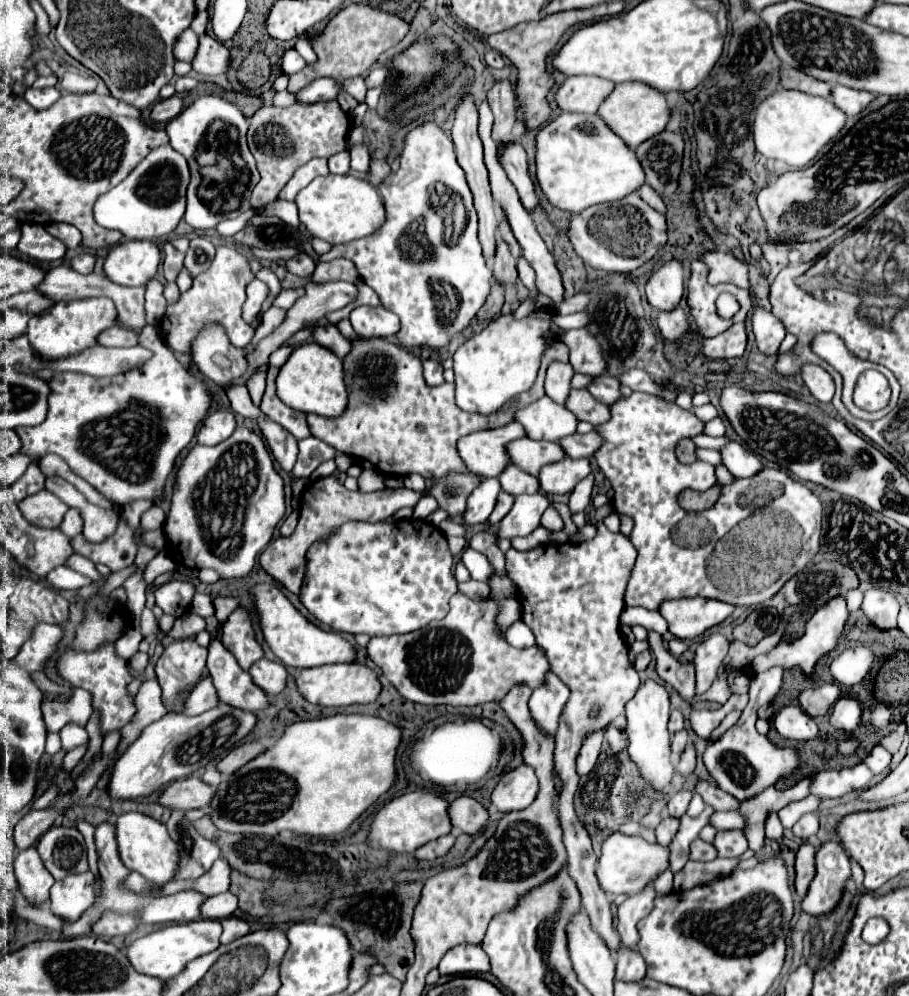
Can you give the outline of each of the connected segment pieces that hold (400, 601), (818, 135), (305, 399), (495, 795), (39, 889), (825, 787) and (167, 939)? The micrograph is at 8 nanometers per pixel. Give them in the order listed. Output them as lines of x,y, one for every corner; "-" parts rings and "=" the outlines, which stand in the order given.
408,518
408,520
384,520
384,522
376,522
376,524
370,524
370,522
364,522
364,520
358,520
358,522
346,522
342,524
342,528
336,528
334,532
330,532
328,536
316,540
308,552
306,552
306,574
304,574
304,582
302,582
302,588
298,592
298,598
302,602
302,606
320,622
324,624
326,628
332,628
336,632
346,632
346,634
368,634
368,636
392,636
392,634
406,634
406,632
414,632
426,624
430,624
432,620
440,620
446,616
448,612
448,600
452,598
452,594
458,592
456,588
456,578
454,578
454,556
450,554
450,548
448,548
448,540
446,536
436,528
432,526
428,520
416,520
416,518
=
778,90
758,106
754,120
754,142
762,156
782,160
792,168
806,168
808,162
812,162
818,152
842,132
844,124
846,114
830,100
802,94
798,90
=
302,344
292,352
288,362
280,368
278,374
278,398
290,408
304,414
318,414
324,418
336,418
346,412
348,390
344,384
344,366
334,352
322,348
320,344
=
522,764
504,774
492,792
492,804
500,812
514,812
530,806
538,794
538,778
534,768
=
36,848
20,850
14,860
14,870
16,870
20,892
28,898
28,902
36,906
42,906
44,902
48,902
54,878
42,864
42,858
38,856
=
858,764
854,768
842,768
842,770
826,770
818,772
814,776
812,794
818,794
822,798
840,798
848,792
864,790
872,780
870,768
866,764
=
194,920
188,924
174,924
134,940
126,948
126,956
138,972
170,980
172,976
178,976
178,972
182,972
188,962
216,950
220,946
220,934
222,934
222,924
218,920

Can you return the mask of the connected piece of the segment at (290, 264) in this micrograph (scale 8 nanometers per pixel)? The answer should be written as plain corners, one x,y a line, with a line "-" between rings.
298,250
298,254
286,262
288,272
292,272
296,276
304,276
304,278
308,278
314,272
314,266
316,264
314,264
312,256
308,252
304,252
304,250

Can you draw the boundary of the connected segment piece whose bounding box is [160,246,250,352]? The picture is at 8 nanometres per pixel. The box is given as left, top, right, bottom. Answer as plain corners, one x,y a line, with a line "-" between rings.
220,246
216,248
216,258
212,260
210,268
202,272
202,276
194,278
194,284
190,290
182,292
180,298
174,304
166,306
166,314
162,318
162,336
168,342
168,346
176,352
190,352
190,342
196,336
198,324
206,320
214,320
222,324
228,332
228,338
238,348
242,346
242,338
250,336
250,324
242,318
242,306
246,302
246,284
248,274
238,274
238,266
248,266
246,258
242,254
236,254
236,250

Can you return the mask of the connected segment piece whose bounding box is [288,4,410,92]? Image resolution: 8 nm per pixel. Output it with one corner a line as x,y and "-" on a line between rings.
350,4
342,8
324,28
324,32
312,42
314,52
318,54
318,62
314,66
306,66
302,72
292,74
288,82
290,92
302,90
316,78
350,78
350,76
366,76
376,60
390,48
394,48
406,34
410,26
396,14
388,14
370,6

